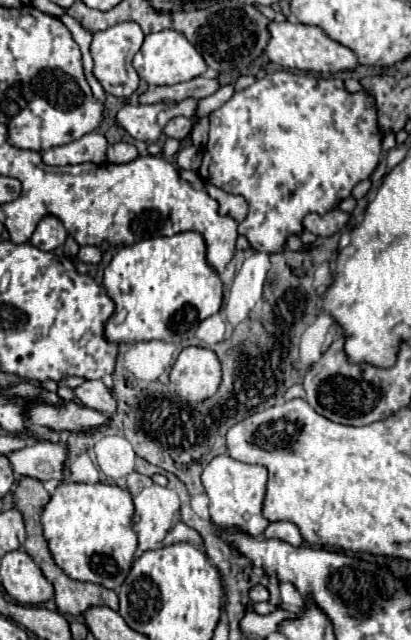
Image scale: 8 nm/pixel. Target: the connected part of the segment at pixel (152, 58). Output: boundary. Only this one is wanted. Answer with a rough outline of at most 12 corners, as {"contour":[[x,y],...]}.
{"contour":[[174,29],[146,35],[140,77],[176,85],[208,69]]}

